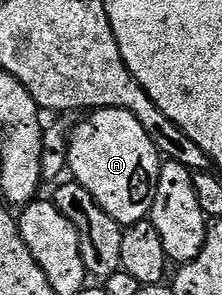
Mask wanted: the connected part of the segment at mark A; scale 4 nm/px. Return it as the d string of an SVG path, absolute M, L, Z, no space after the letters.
M98 109L87 114L88 117L72 133L68 141L68 169L71 180L77 181L122 227L127 227L145 220L151 214L154 195L158 187L158 175L162 158L156 145L150 139L146 127L138 123L138 119L125 109Z

